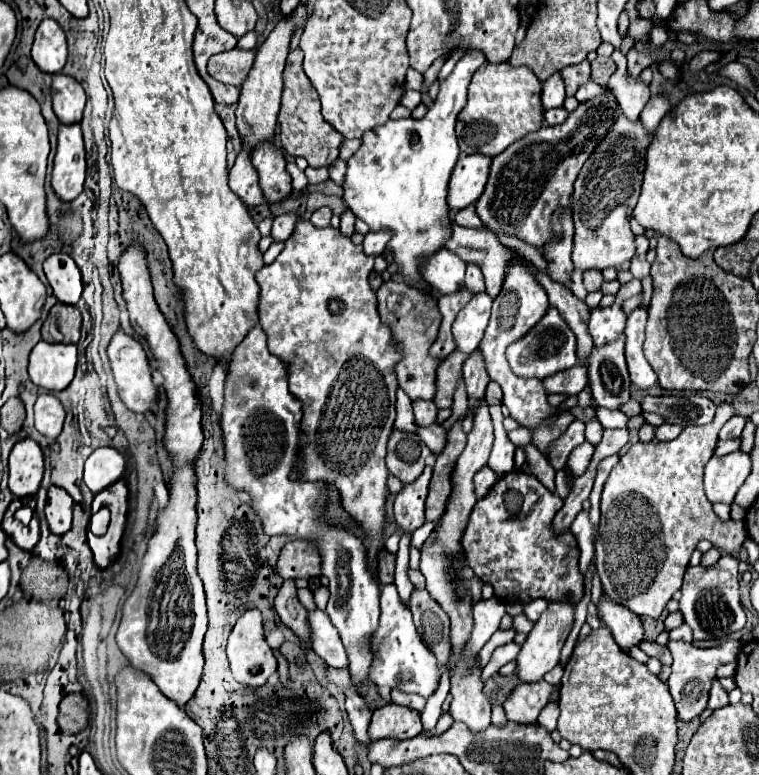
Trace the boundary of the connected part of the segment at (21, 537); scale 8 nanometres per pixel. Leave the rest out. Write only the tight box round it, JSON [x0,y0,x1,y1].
[1,501,39,551]

